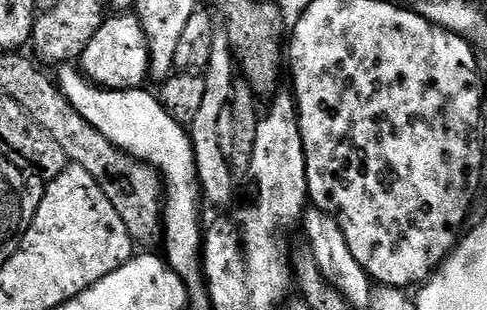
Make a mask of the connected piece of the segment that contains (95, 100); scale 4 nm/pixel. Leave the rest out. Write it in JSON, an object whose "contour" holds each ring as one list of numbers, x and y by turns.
{"contour":[[65,63,55,73,55,80,61,87,61,94,83,115,92,126,100,133,107,135,120,149,125,149,133,157,141,161,148,161,154,169,160,171,163,176,163,246,165,245,164,260,169,262,174,270,186,283,202,280,203,277,203,232,201,233,201,205,203,197,198,182,196,169,196,155,193,154,190,130,182,122,178,121,168,112,156,96,145,93,140,89,108,89,102,87,85,75,76,64]]}

